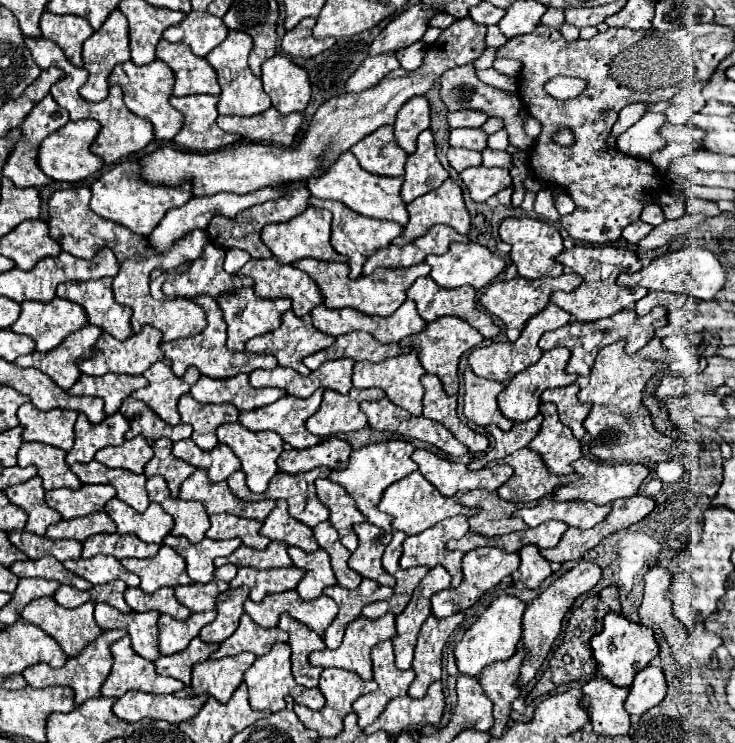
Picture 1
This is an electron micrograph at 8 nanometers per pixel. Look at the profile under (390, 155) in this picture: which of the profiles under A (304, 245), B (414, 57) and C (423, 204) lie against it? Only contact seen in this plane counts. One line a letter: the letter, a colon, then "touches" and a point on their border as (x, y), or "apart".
A: apart
B: apart
C: apart

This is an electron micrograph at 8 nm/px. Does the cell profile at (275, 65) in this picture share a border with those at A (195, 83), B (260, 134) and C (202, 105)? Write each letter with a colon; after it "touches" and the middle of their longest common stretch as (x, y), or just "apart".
A: apart
B: touches (286, 113)
C: apart

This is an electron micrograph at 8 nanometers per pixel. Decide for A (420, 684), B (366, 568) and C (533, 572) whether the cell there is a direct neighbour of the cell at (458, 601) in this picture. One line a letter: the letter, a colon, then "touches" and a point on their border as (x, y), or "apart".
A: touches (447, 616)
B: apart
C: touches (520, 560)

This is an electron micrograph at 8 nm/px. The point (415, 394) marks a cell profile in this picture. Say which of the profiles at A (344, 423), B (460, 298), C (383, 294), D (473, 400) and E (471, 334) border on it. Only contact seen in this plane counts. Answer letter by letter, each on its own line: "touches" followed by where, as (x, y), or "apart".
A: touches (372, 387)
B: apart
C: apart
D: apart
E: touches (419, 360)

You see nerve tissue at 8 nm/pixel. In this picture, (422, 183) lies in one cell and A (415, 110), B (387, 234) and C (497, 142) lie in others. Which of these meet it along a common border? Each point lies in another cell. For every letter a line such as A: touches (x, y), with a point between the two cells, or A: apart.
A: touches (416, 141)
B: apart
C: apart

